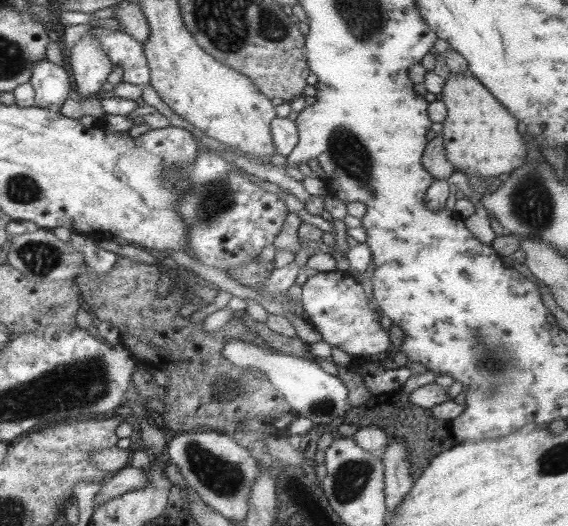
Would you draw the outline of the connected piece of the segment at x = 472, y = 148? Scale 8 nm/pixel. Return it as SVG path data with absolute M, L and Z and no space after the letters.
M449 73L441 89L446 106L441 136L447 160L467 178L490 178L511 172L526 161L527 151L517 132L517 120L473 76Z

